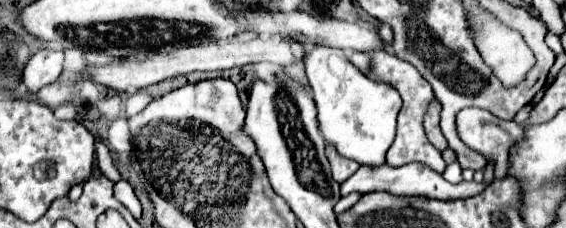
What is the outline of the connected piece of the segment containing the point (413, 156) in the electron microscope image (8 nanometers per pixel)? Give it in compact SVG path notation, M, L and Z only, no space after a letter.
M376 51L372 53L372 71L368 73L368 77L376 79L376 81L384 81L384 83L392 83L404 101L404 107L398 113L398 133L396 139L392 143L392 147L388 149L386 155L386 163L388 165L406 165L406 163L424 163L430 169L444 173L444 159L440 155L440 151L436 147L432 147L432 143L428 141L426 133L424 133L424 113L428 109L428 105L434 101L434 91L430 87L430 83L418 73L418 69L414 69L414 65L398 59L396 55L390 55L388 51Z

